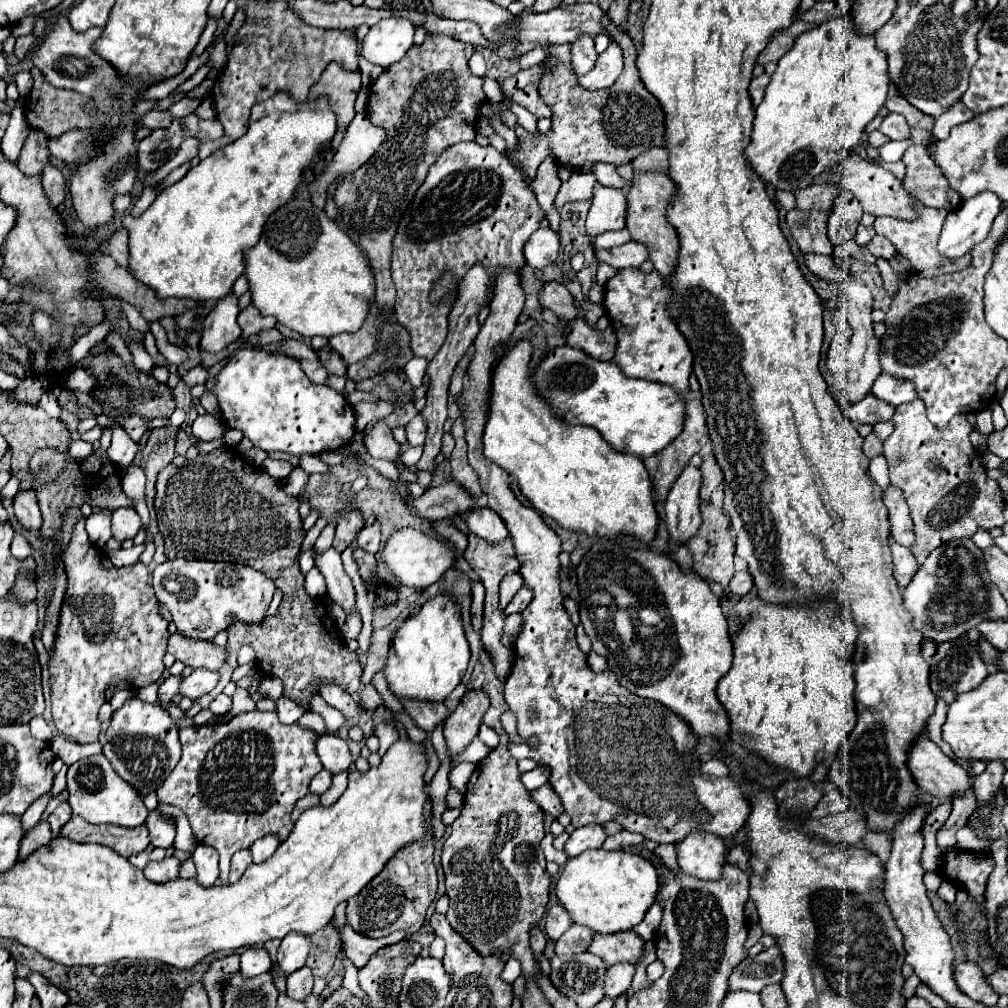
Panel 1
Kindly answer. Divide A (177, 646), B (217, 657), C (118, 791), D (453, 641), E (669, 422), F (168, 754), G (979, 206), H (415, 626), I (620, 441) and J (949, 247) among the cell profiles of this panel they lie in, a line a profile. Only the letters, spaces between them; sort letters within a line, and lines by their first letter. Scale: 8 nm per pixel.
A B
C
D H
E I
F
G J

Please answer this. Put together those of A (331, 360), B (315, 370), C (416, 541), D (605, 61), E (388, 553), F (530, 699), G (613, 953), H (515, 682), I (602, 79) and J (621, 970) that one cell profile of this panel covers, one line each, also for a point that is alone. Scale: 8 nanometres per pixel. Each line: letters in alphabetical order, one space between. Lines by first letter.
A
B
C E
D I
F H
G
J

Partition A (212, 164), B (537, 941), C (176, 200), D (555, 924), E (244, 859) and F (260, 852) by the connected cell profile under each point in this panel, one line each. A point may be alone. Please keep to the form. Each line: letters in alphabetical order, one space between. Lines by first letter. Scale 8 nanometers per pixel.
A C
B
D
E
F

